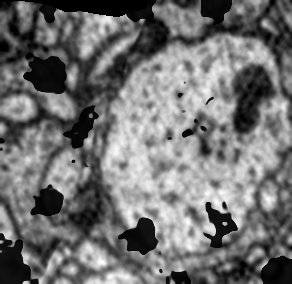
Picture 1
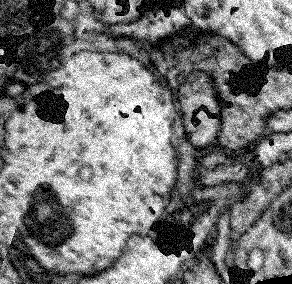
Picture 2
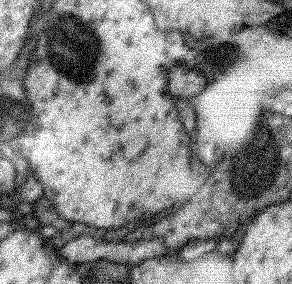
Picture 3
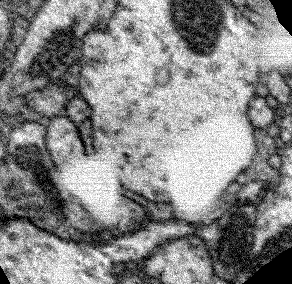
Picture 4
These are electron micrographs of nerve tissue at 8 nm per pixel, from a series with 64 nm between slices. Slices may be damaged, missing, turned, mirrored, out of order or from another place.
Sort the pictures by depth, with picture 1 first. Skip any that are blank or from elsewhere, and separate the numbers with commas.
1, 2, 4, 3

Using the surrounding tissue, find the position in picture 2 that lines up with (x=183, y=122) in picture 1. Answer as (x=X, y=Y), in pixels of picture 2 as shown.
(x=103, y=171)

